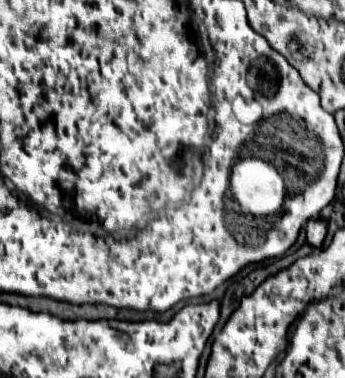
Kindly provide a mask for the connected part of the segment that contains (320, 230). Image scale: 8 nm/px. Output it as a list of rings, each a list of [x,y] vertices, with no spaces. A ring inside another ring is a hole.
[[[316,217],[316,219],[310,219],[308,225],[306,225],[306,233],[308,233],[308,243],[312,247],[320,247],[324,237],[326,237],[326,227],[328,227],[328,221],[322,219],[322,217]]]

